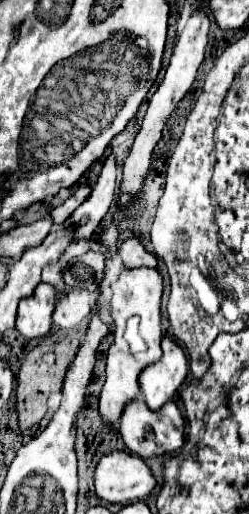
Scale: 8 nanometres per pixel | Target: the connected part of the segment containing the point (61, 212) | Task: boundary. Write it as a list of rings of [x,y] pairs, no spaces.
[[[79,187],[79,189],[75,189],[75,193],[73,193],[67,201],[63,201],[57,209],[53,209],[53,211],[49,213],[53,225],[63,225],[63,223],[69,219],[69,215],[87,199],[89,193],[91,193],[89,187]]]

